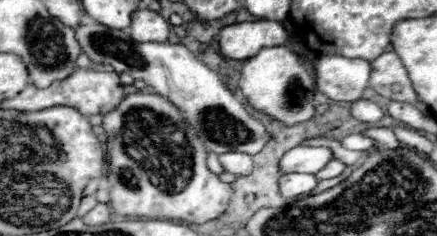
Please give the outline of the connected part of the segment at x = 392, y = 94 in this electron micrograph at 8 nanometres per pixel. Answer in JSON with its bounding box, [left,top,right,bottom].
[370,51,418,105]

